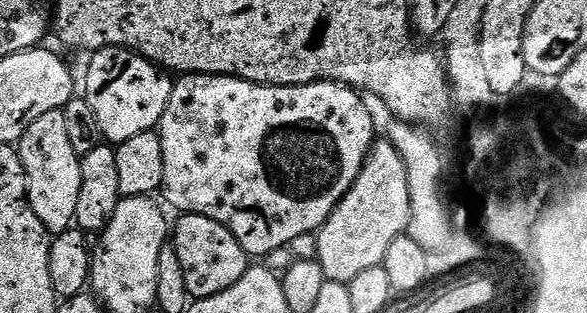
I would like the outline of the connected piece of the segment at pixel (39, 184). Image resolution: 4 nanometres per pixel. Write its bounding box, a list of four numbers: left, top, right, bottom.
[16,109,82,236]

